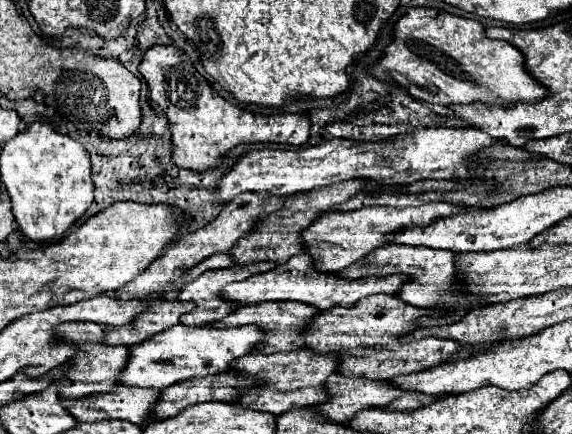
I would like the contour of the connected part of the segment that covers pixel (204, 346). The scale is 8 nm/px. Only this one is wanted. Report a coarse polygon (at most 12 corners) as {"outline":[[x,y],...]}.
{"outline":[[176,324],[130,346],[120,382],[168,388],[232,372],[254,324]]}

